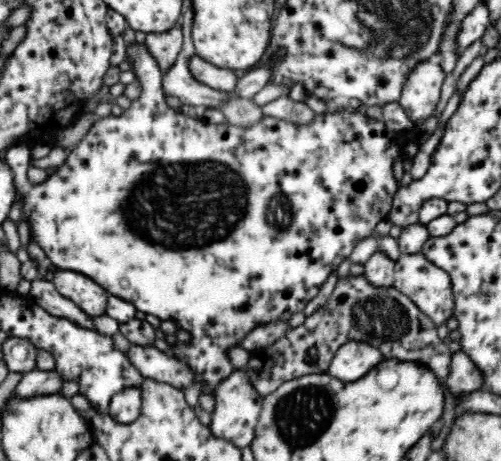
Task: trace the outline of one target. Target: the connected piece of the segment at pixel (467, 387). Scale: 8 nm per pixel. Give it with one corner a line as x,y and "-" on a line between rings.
463,351
451,354
449,375
442,380
453,392
453,397
462,398
474,391
483,390
482,373

